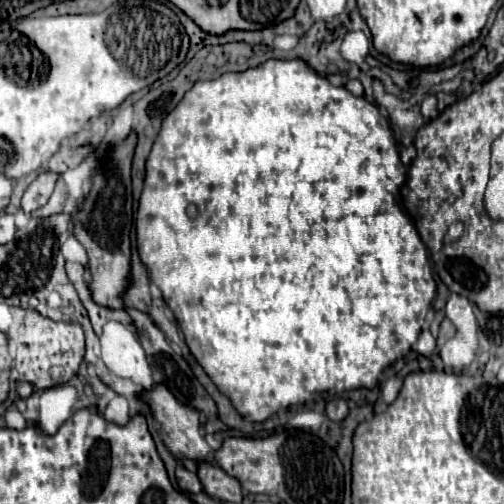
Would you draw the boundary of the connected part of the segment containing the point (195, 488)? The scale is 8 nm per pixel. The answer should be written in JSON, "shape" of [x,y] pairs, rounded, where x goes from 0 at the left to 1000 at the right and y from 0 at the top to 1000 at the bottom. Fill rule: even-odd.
{"shape":[[[363,923],[351,927],[347,946],[351,946],[351,962],[355,962],[355,970],[367,974],[367,978],[395,978],[395,974],[403,970],[403,966],[399,966],[399,954],[395,954],[395,946],[391,946],[391,938],[371,935]]]}

